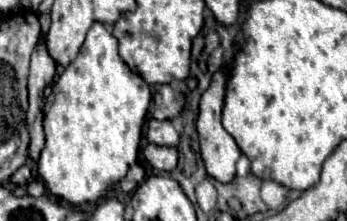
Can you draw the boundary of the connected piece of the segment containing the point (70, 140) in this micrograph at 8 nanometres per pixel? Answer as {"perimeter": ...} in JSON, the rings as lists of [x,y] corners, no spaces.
{"perimeter":[[[94,22],[78,56],[58,76],[52,94],[44,102],[44,132],[46,146],[38,160],[38,174],[44,178],[50,192],[70,204],[84,204],[102,198],[138,160],[142,124],[148,114],[152,94],[148,84],[118,56],[118,40],[102,22]]]}

